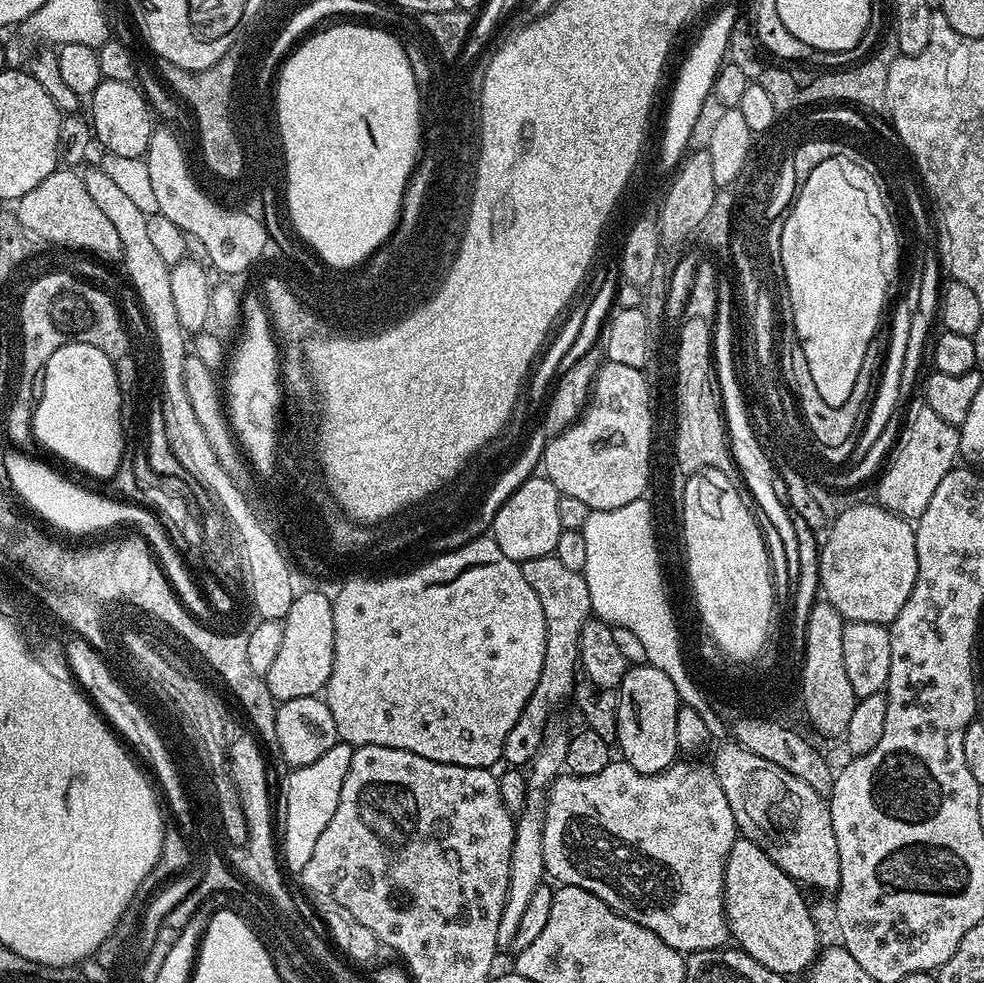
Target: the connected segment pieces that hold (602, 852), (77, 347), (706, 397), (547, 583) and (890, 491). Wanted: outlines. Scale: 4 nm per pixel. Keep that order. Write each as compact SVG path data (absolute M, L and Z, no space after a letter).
M616 758L606 766L606 770L598 770L598 774L589 776L561 774L546 789L544 825L542 826L542 854L544 855L545 873L549 877L553 876L560 884L578 886L582 890L594 894L594 898L602 898L602 902L606 902L606 906L610 906L618 914L638 922L638 926L646 926L646 930L658 934L658 938L662 938L662 942L666 942L666 946L685 954L723 948L729 943L728 919L724 913L724 867L726 858L737 838L738 829L734 814L730 810L730 802L726 802L726 793L722 791L722 785L718 783L716 771L707 763L683 764L683 762L677 762L658 774L642 774L638 770L634 770L634 766L630 766L623 758Z
M61 343L45 364L41 396L32 410L35 443L104 482L111 481L126 460L117 371L117 365L97 345Z
M700 262L694 274L694 284L690 289L682 319L679 321L677 360L674 369L680 376L680 442L679 453L683 468L697 472L700 468L713 468L729 474L735 473L736 463L732 460L728 444L727 426L724 423L723 400L720 397L720 379L716 373L716 357L712 351L712 338L716 327L716 308L719 307L718 268L715 263Z
M553 554L542 558L530 558L520 564L522 578L538 594L538 602L542 602L542 614L546 614L546 658L542 658L542 674L538 674L538 686L534 686L534 694L526 702L518 722L514 722L514 730L506 734L503 763L531 765L544 744L544 737L549 731L548 723L552 715L560 708L564 699L573 695L578 679L580 663L580 635L582 626L593 615L590 602L590 586L586 586L583 572L569 570L563 562Z
M913 399L906 409L908 413L903 413L896 443L888 453L886 463L875 481L877 484L874 500L895 516L919 518L922 510L926 510L938 482L946 478L950 469L957 467L960 433L957 425L938 418L936 411L930 410L930 406L923 399Z

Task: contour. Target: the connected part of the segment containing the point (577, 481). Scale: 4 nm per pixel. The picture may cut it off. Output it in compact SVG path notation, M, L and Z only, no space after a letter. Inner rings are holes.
M601 363L596 369L596 377L592 383L591 395L589 396L583 412L575 424L570 425L564 432L558 433L547 441L544 448L542 472L547 476L550 482L554 482L554 486L558 489L561 496L569 496L570 498L579 498L580 501L586 502L589 510L597 512L598 510L618 510L618 506L626 506L626 502L634 502L641 499L645 495L644 492L650 488L650 477L654 471L654 467L649 463L648 451L648 408L647 408L647 389L644 372L634 366L618 366L617 364Z

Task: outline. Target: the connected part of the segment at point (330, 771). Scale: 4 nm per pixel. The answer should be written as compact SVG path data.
M338 742L334 746L330 746L330 750L326 750L326 754L322 754L322 758L310 762L310 766L293 768L287 773L289 776L284 780L284 848L282 844L282 864L288 872L290 870L292 874L298 874L303 870L306 862L310 862L310 858L314 854L314 846L318 842L322 830L326 830L326 826L330 826L330 818L334 818L334 810L338 810L338 798L342 794L342 782L346 782L346 774L350 770L350 758L353 751L351 744Z

